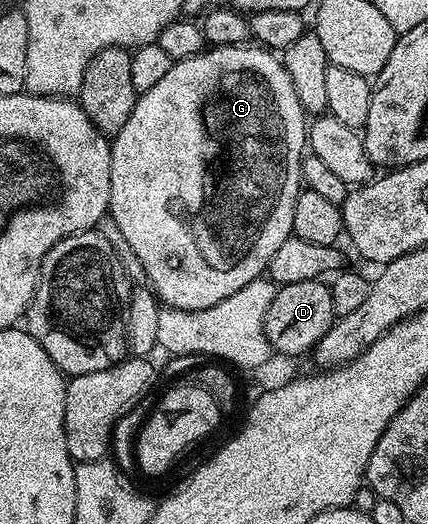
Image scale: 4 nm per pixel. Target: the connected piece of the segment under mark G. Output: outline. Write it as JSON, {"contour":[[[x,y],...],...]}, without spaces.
{"contour":[[[259,44],[205,48],[194,56],[173,62],[170,72],[166,72],[166,76],[162,76],[154,88],[137,97],[130,120],[126,120],[122,132],[115,134],[110,142],[112,155],[108,214],[111,221],[118,224],[118,232],[126,236],[126,244],[130,244],[134,256],[142,260],[147,285],[165,307],[173,310],[205,310],[226,300],[226,296],[234,296],[234,292],[246,288],[246,284],[267,271],[270,256],[274,256],[274,252],[278,252],[278,248],[282,248],[282,244],[293,237],[294,204],[302,189],[300,163],[304,160],[307,140],[306,115],[298,104],[298,94],[294,92],[294,84],[290,84],[283,61],[273,51]]]}

